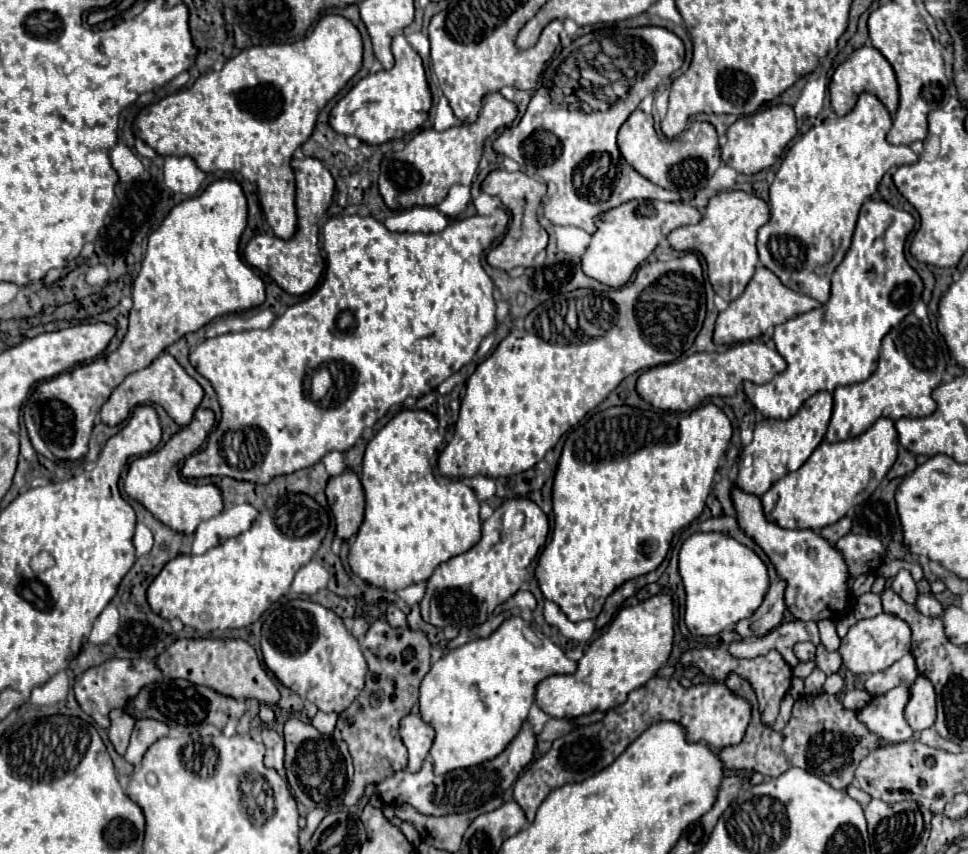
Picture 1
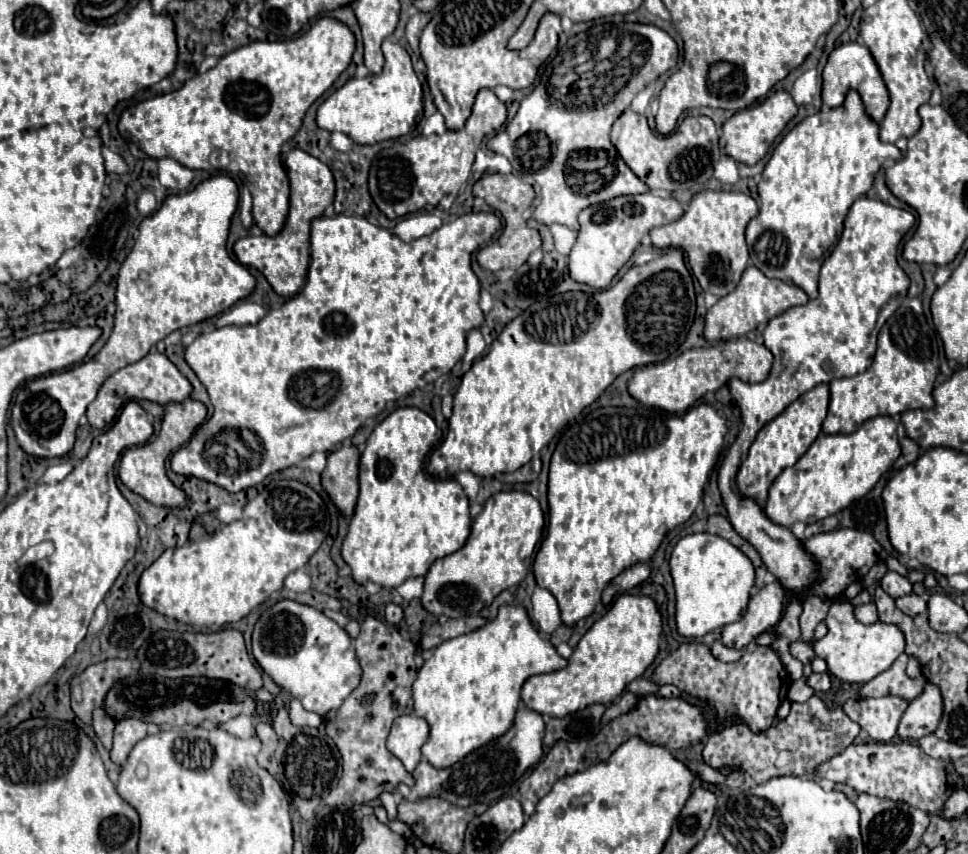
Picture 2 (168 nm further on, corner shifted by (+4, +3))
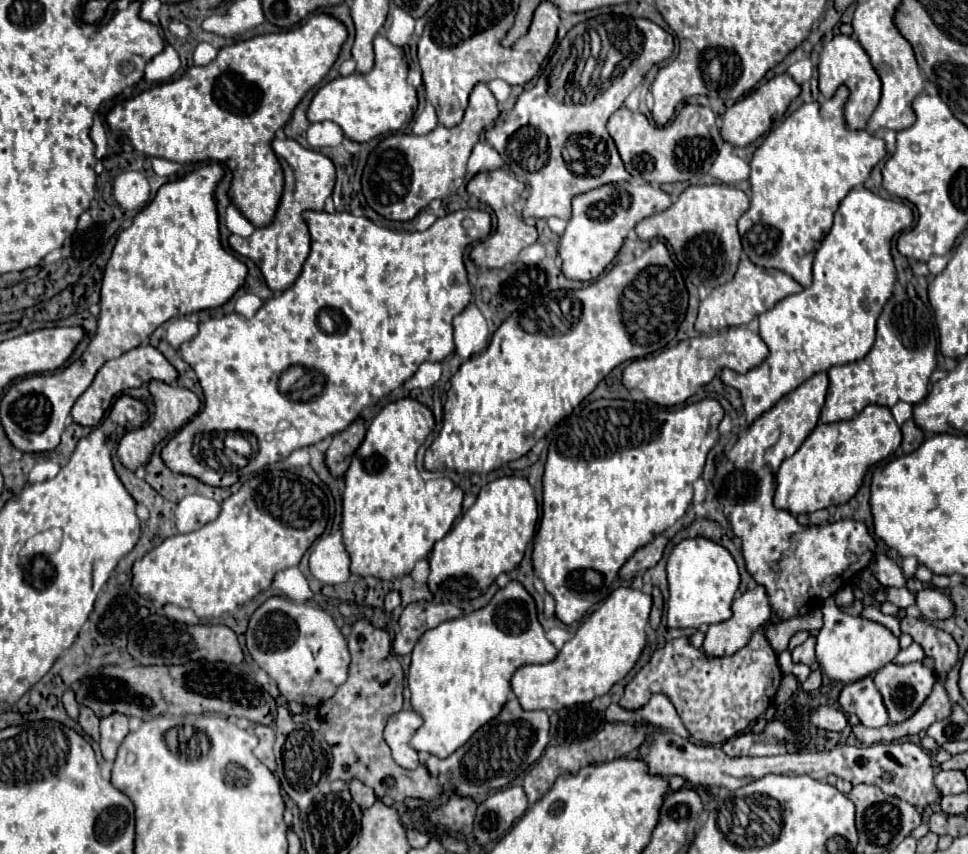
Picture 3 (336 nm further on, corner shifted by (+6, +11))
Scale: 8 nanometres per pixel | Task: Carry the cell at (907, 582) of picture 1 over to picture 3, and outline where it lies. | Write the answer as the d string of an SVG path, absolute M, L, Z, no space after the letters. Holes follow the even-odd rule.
M876 555L870 563L870 569L874 571L876 579L884 587L906 587L906 579L902 575L902 569L886 555Z

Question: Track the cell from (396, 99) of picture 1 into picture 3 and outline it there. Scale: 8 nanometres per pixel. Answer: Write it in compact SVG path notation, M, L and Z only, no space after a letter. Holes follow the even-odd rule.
M378 35L374 39L374 53L376 53L376 63L370 73L352 73L348 77L338 77L324 85L312 99L308 107L308 119L310 123L316 121L334 121L342 127L344 135L352 141L370 141L376 135L382 135L386 131L398 131L402 125L408 125L414 117L414 111L418 107L416 99L416 89L408 83L408 63L404 57L404 51L396 45L392 45L384 35Z

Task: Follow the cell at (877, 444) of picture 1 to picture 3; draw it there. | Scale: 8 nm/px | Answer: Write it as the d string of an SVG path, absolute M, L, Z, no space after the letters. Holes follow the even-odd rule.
M868 405L850 421L818 423L802 447L780 465L776 473L774 507L800 515L848 503L860 489L866 471L890 457L901 442L901 428L896 425L890 409L882 405Z

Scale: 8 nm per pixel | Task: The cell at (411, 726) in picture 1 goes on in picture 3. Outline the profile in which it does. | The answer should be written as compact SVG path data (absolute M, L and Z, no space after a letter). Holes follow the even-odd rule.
M400 711L388 719L384 739L392 749L392 757L404 769L416 769L420 765L418 753L410 747L410 739L420 729L422 717L416 711Z

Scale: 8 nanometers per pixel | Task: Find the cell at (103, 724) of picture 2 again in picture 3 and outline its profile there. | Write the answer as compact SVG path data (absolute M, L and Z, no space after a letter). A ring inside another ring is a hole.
M80 709L80 717L78 723L82 725L82 729L94 739L100 741L100 719L96 717L96 713L92 713L92 709Z

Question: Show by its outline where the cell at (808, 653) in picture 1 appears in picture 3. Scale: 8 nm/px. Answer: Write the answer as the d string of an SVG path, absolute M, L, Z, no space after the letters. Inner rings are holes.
M810 635L802 645L798 645L798 647L792 649L792 661L794 661L794 663L806 663L806 665L812 665L812 663L816 661L814 647L816 647L816 637Z

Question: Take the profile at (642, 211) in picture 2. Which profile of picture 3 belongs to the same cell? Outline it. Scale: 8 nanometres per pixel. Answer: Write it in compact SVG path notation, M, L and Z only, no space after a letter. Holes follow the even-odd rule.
M610 183L594 191L576 195L572 199L572 219L568 221L558 247L564 275L572 281L592 281L600 277L606 265L612 263L626 235L636 227L636 223L640 223L644 217L668 209L668 205L672 205L670 195L660 187L652 187L650 183Z

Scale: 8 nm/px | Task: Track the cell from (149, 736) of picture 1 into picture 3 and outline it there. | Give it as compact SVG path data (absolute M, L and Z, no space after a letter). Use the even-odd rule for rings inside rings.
M112 713L104 719L100 719L100 749L102 749L102 757L106 761L114 761L116 759L116 751L120 747L120 741L124 741L124 737L130 733L128 727L128 717L124 717L122 713Z

